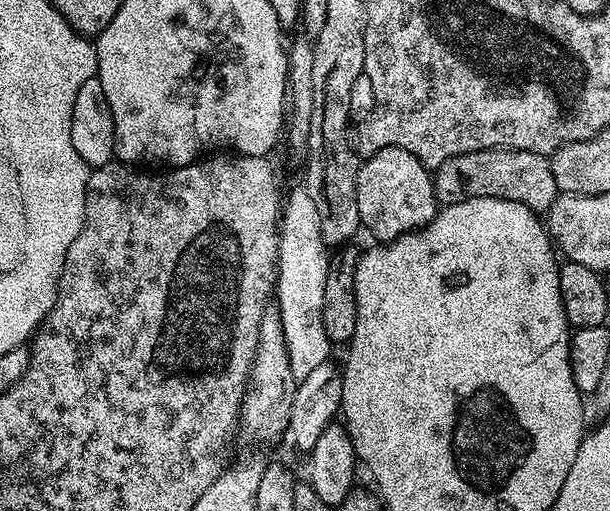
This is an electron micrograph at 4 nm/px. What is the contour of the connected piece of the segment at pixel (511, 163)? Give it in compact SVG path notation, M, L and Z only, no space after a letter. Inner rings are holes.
M478 150L465 152L434 167L435 200L440 207L464 202L466 198L500 198L525 204L525 208L545 212L560 193L553 180L550 161L542 154L520 150Z

